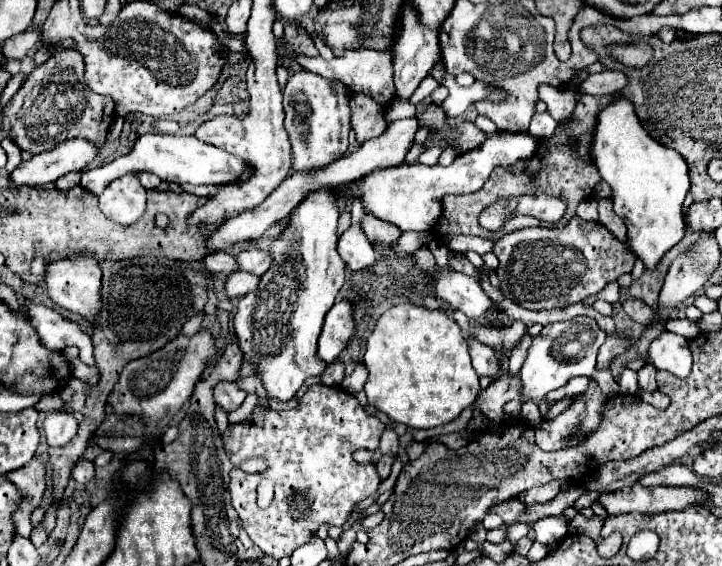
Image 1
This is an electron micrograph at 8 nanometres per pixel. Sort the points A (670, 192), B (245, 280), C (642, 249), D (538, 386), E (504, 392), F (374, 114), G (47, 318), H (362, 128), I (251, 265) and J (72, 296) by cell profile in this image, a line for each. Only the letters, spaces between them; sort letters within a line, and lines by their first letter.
A C
B
D
E
F H
G
I
J

